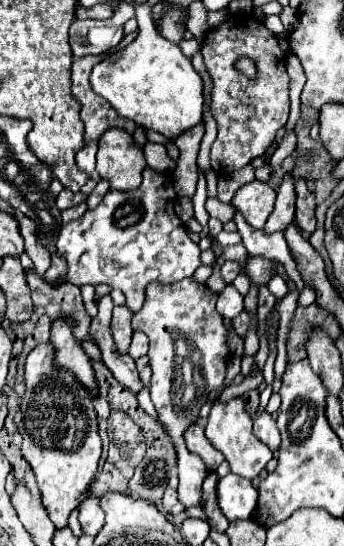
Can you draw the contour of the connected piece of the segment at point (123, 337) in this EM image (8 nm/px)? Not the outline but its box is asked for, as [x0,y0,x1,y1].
[111,306,133,354]

